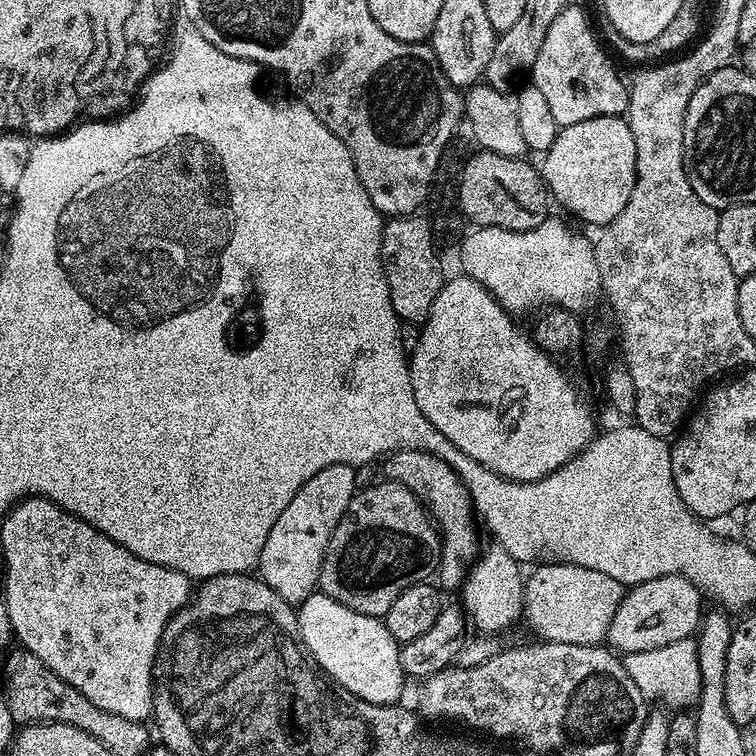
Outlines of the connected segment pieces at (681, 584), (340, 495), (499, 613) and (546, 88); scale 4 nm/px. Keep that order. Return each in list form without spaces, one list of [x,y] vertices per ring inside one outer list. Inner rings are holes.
[[[663,575],[662,578],[633,585],[616,610],[606,637],[607,643],[619,653],[641,653],[670,645],[674,641],[689,639],[703,619],[704,598],[683,575]]]
[[[350,464],[326,466],[326,470],[318,470],[318,474],[314,474],[314,478],[310,478],[310,482],[306,482],[302,490],[294,494],[294,498],[290,498],[290,506],[286,506],[286,510],[278,514],[278,522],[274,522],[274,526],[270,529],[266,546],[262,546],[262,554],[258,561],[258,575],[266,582],[266,586],[270,586],[270,590],[274,590],[274,594],[278,594],[278,598],[282,598],[288,604],[299,606],[305,598],[317,591],[326,546],[342,514],[346,514],[346,506],[350,506],[353,496],[358,491],[356,472],[357,469]]]
[[[499,546],[486,547],[478,559],[468,569],[462,585],[464,601],[462,607],[467,619],[476,627],[477,633],[504,634],[504,631],[523,617],[523,592],[525,573],[520,573],[521,565],[506,550]]]
[[[579,6],[562,10],[562,14],[550,22],[542,50],[538,50],[538,58],[530,69],[530,82],[542,90],[557,126],[586,122],[599,116],[618,116],[628,111],[629,89],[600,49],[588,25],[588,16]]]

